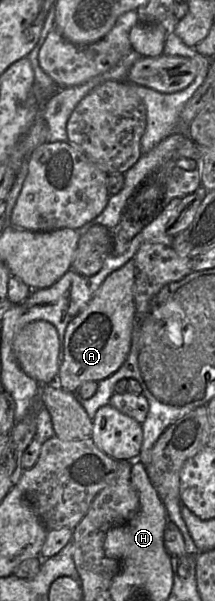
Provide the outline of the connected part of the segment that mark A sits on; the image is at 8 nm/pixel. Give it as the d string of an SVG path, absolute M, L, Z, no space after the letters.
M133 258L104 280L87 306L68 324L64 356L56 385L76 393L87 381L101 381L115 373L127 359L135 328L135 263Z

